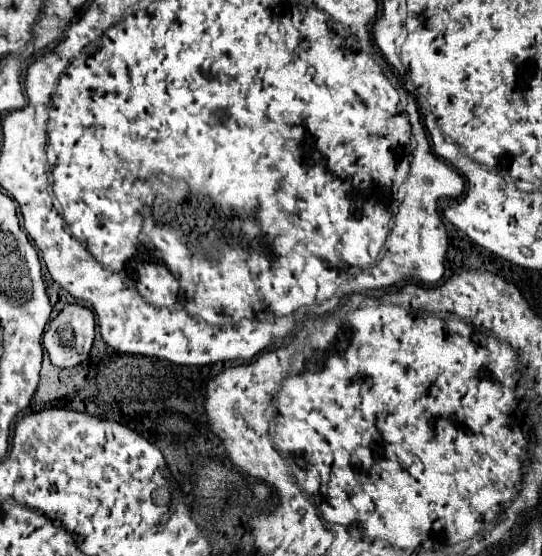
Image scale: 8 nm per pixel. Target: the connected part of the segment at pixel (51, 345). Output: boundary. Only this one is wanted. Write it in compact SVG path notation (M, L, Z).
M71 303L49 321L43 347L55 367L73 367L89 357L95 331L95 315L89 307Z

